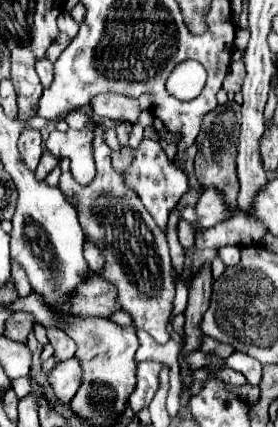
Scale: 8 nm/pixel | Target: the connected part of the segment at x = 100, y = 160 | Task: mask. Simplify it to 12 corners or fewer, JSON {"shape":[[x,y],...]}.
{"shape":[[102,128],[88,186],[60,188],[104,250],[102,276],[158,344],[174,308],[166,234],[112,168]]}

